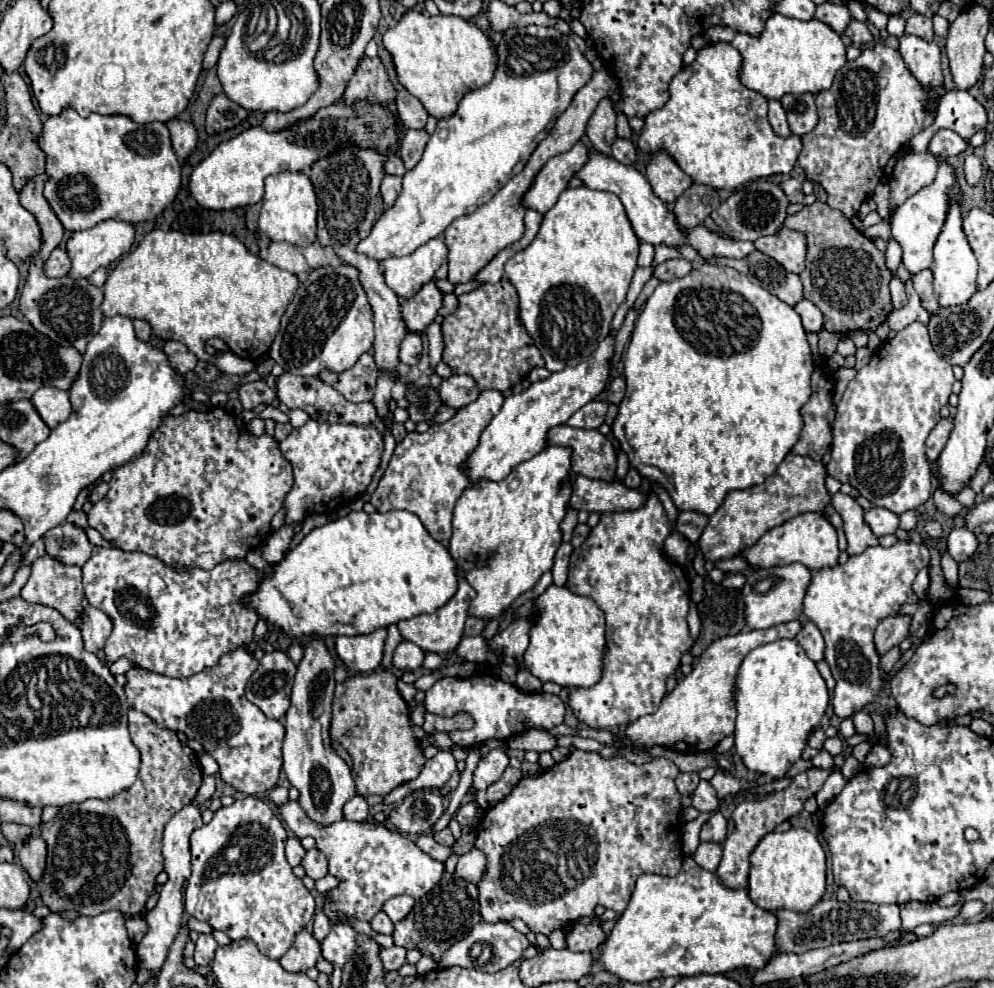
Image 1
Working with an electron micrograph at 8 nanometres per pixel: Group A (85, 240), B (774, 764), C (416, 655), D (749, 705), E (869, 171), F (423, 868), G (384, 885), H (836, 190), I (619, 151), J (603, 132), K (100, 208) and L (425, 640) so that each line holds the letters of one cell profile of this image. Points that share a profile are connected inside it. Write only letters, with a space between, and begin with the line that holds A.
A
B D
C
E H
F G
I
J
K
L

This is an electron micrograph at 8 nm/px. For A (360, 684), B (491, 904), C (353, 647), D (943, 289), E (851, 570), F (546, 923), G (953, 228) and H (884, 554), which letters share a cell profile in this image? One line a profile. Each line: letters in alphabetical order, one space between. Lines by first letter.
A
B F
C
D G
E H

